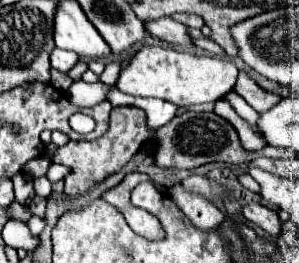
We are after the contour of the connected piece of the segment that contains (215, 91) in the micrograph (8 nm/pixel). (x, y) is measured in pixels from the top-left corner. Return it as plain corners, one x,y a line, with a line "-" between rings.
148,45
142,47
132,61
122,69
116,87
122,93
134,97
158,97
170,101
178,107
188,107
194,103
218,101
222,99
236,83
238,67
230,59
208,57
208,55
192,55
188,51
178,51
170,47

